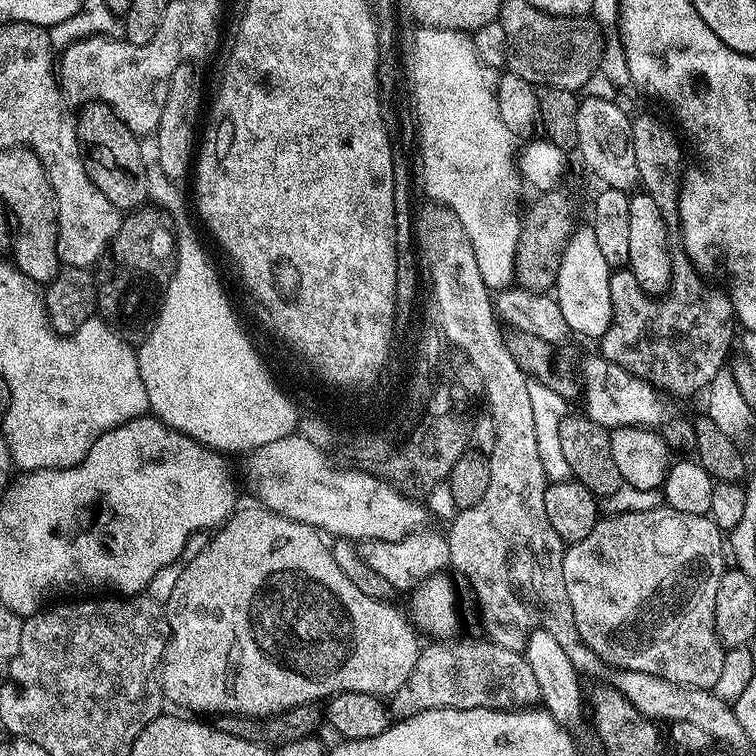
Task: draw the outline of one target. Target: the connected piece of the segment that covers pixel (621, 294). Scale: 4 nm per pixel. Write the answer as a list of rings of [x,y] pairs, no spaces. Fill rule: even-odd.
[[[683,250],[673,251],[672,254],[672,280],[668,284],[668,290],[660,296],[650,296],[642,290],[642,286],[638,286],[638,278],[634,278],[634,274],[627,270],[616,270],[612,272],[610,278],[610,302],[612,303],[612,325],[609,326],[606,334],[601,336],[598,341],[600,347],[599,355],[603,359],[614,362],[618,366],[622,366],[622,370],[626,370],[630,374],[634,374],[638,378],[642,378],[647,384],[652,384],[661,393],[672,396],[692,396],[695,392],[703,393],[708,385],[712,383],[712,379],[725,371],[724,363],[728,360],[728,351],[732,348],[732,339],[738,333],[738,321],[736,311],[732,305],[731,298],[728,297],[727,291],[723,287],[715,288],[711,284],[711,279],[705,278],[702,273],[692,264],[692,259]]]

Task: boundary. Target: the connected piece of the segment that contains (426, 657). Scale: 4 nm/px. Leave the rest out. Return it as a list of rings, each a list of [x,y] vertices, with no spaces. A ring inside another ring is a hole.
[[[481,638],[481,640],[436,640],[433,644],[425,643],[420,649],[420,657],[414,666],[414,670],[410,670],[410,678],[406,678],[406,682],[402,682],[402,686],[398,686],[398,690],[393,692],[390,697],[390,712],[396,720],[405,720],[406,718],[414,718],[414,714],[422,714],[422,710],[474,710],[475,708],[526,708],[540,704],[540,691],[538,690],[538,682],[534,679],[534,673],[530,671],[530,662],[527,658],[514,650],[510,650],[501,644],[495,644],[493,640]]]

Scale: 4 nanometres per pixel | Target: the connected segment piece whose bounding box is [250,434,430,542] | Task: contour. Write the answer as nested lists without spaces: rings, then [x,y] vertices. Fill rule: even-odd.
[[[299,434],[278,438],[278,442],[270,442],[267,446],[256,449],[251,453],[250,460],[252,460],[252,472],[256,475],[259,503],[280,516],[309,524],[329,537],[353,542],[366,540],[394,542],[421,531],[427,525],[424,523],[430,520],[430,513],[419,499],[405,496],[395,483],[372,472],[364,471],[360,466],[339,468],[338,465],[328,461],[328,455],[325,449],[314,446],[314,442]]]

